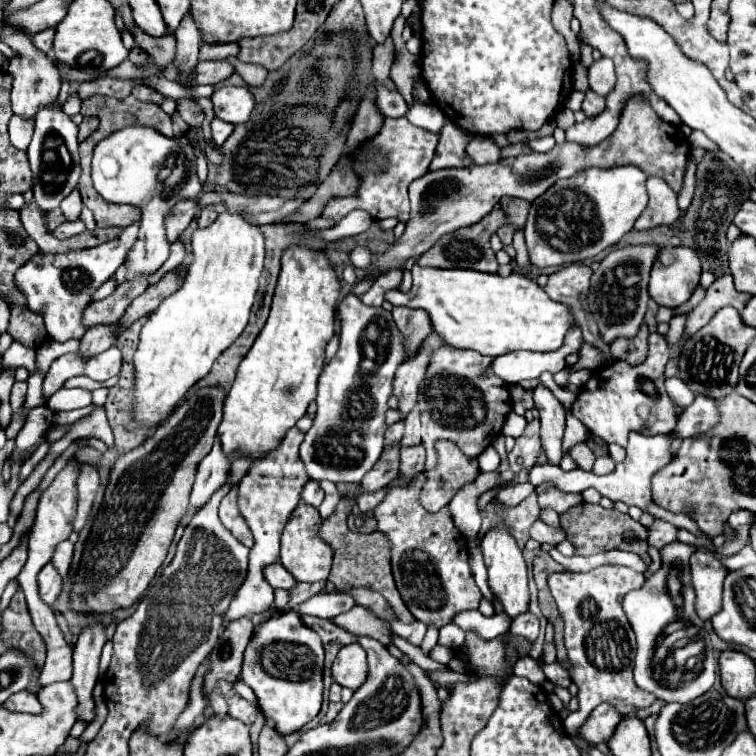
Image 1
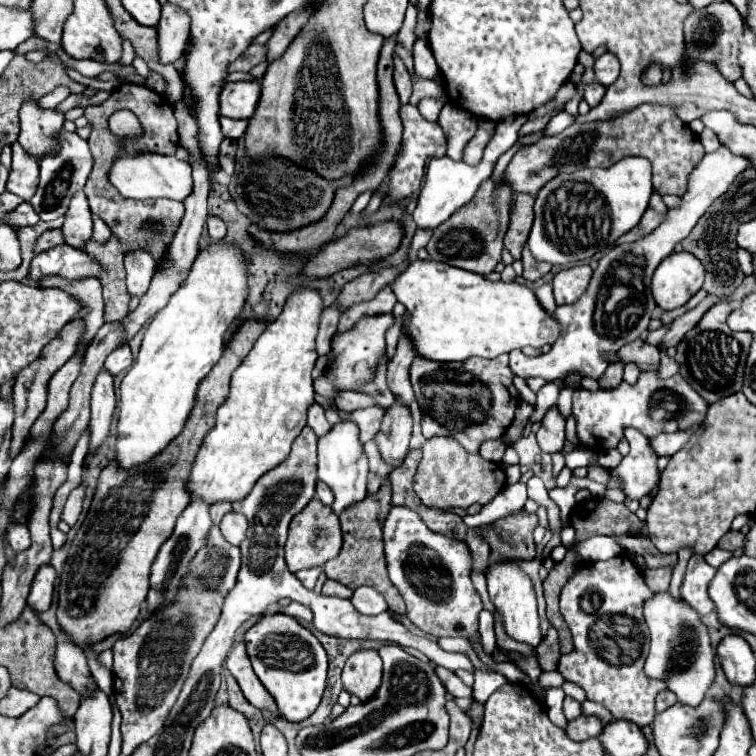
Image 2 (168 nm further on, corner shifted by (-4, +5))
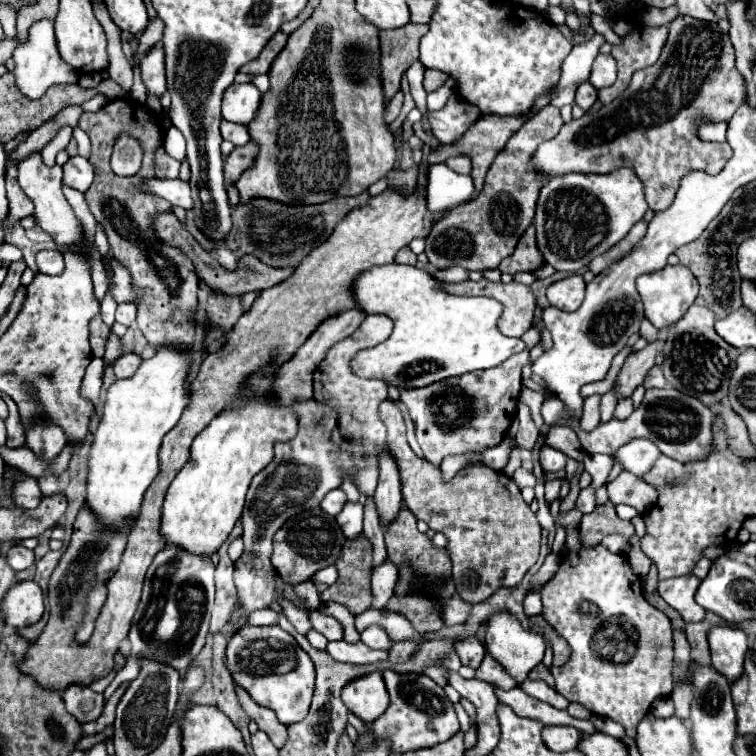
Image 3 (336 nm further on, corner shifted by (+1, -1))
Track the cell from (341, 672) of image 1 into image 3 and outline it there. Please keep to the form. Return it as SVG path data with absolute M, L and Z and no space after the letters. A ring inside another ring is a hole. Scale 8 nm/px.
M370 673L364 679L352 681L342 691L344 705L364 723L372 723L388 709L388 691L380 673Z

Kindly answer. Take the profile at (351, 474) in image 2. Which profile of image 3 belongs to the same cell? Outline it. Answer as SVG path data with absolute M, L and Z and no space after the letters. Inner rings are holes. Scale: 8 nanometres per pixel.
M348 501L344 505L344 511L336 515L336 521L342 527L346 539L358 539L362 535L362 505Z

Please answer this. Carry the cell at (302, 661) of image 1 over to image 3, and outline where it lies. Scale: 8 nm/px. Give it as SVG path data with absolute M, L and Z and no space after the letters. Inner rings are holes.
M244 625L236 631L226 647L226 667L234 683L240 685L258 705L272 709L284 725L302 721L308 715L316 677L314 665L296 639L278 625Z

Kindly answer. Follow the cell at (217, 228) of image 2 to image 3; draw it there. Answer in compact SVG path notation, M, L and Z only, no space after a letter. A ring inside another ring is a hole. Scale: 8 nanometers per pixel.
M218 247L216 249L216 261L220 261L222 263L222 267L226 267L226 269L236 269L238 267L238 261L236 261L236 257L232 255L232 251L228 251L226 247Z

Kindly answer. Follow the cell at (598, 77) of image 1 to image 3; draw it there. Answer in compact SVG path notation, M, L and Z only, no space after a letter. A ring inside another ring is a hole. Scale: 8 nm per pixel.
M600 53L600 55L594 59L592 73L590 73L590 79L588 79L588 81L590 81L596 89L610 87L610 85L616 81L616 61L614 61L614 57Z

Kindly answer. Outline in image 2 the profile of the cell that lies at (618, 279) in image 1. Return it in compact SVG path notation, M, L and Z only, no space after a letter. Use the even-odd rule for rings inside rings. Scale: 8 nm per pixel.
M717 149L713 153L707 153L693 173L689 175L687 193L681 197L679 207L669 209L667 219L647 237L613 247L609 253L605 253L599 259L599 267L593 271L591 283L583 297L577 303L561 305L555 309L555 317L561 325L561 337L553 343L549 353L541 353L537 357L529 357L523 351L511 351L509 353L509 367L517 377L529 379L529 377L543 377L545 381L565 379L567 373L577 371L581 377L601 377L607 363L603 361L603 353L619 351L623 345L635 341L641 337L641 333L647 331L655 299L651 293L651 277L657 269L657 265L673 253L673 247L685 239L693 225L699 221L701 213L721 195L725 189L729 189L733 177L741 173L741 169L749 167L749 161L745 157L731 153L729 149Z

